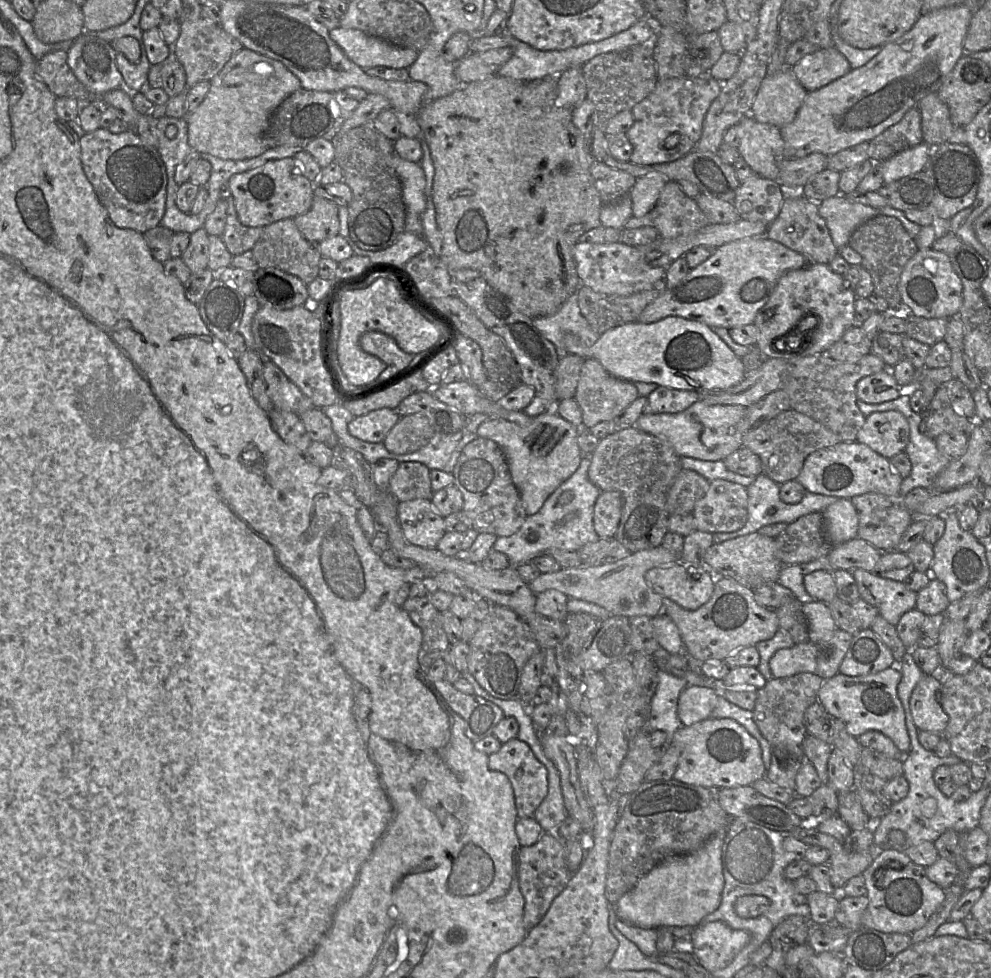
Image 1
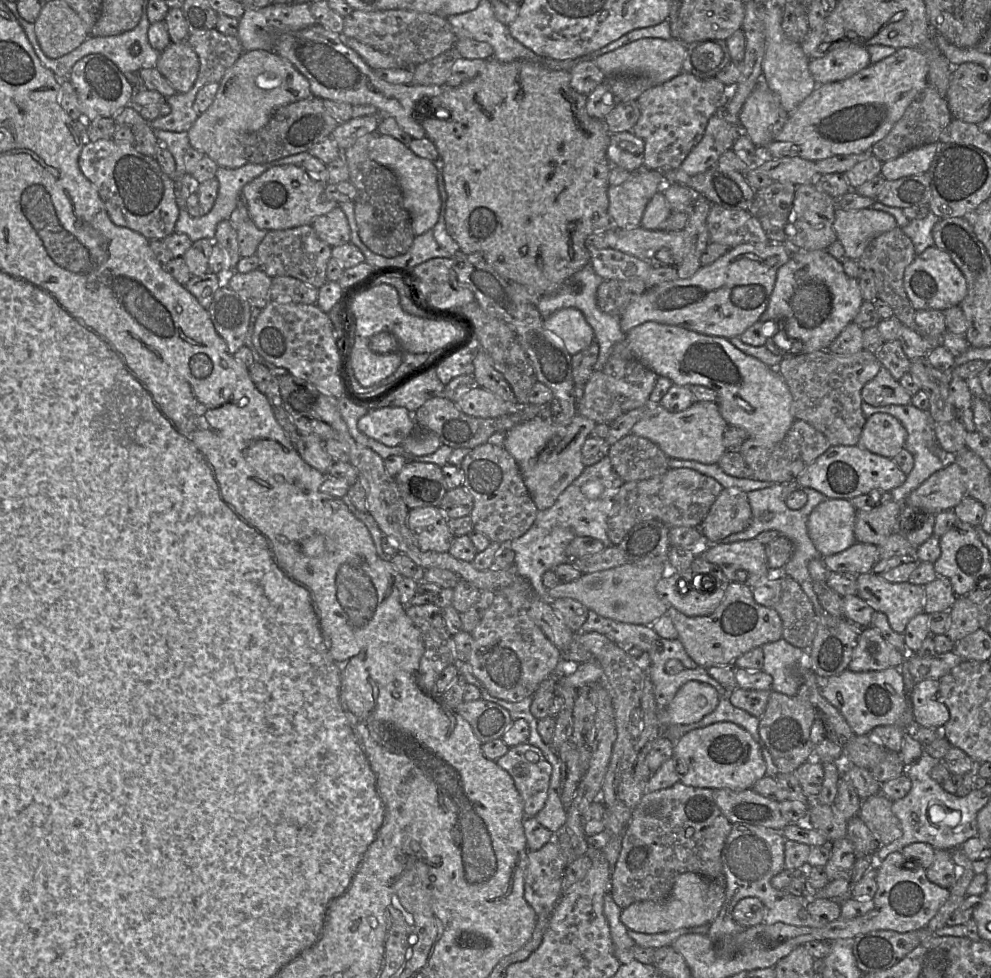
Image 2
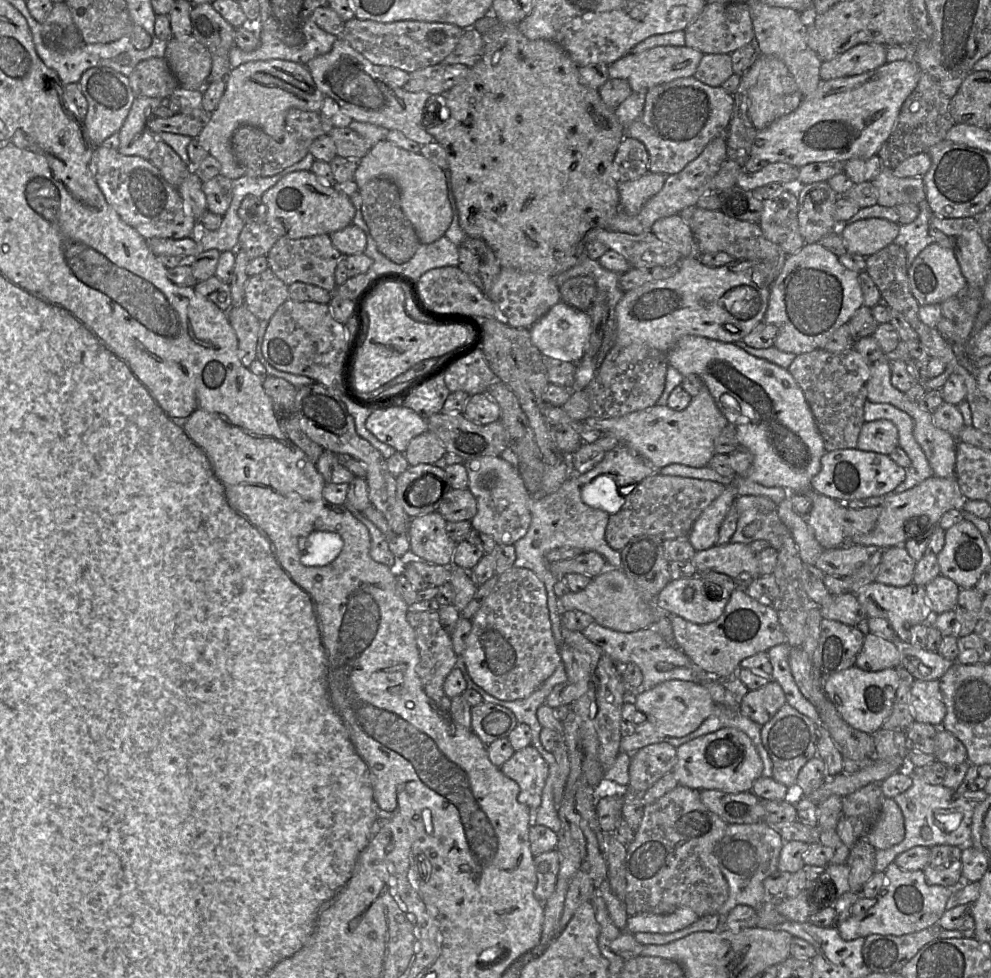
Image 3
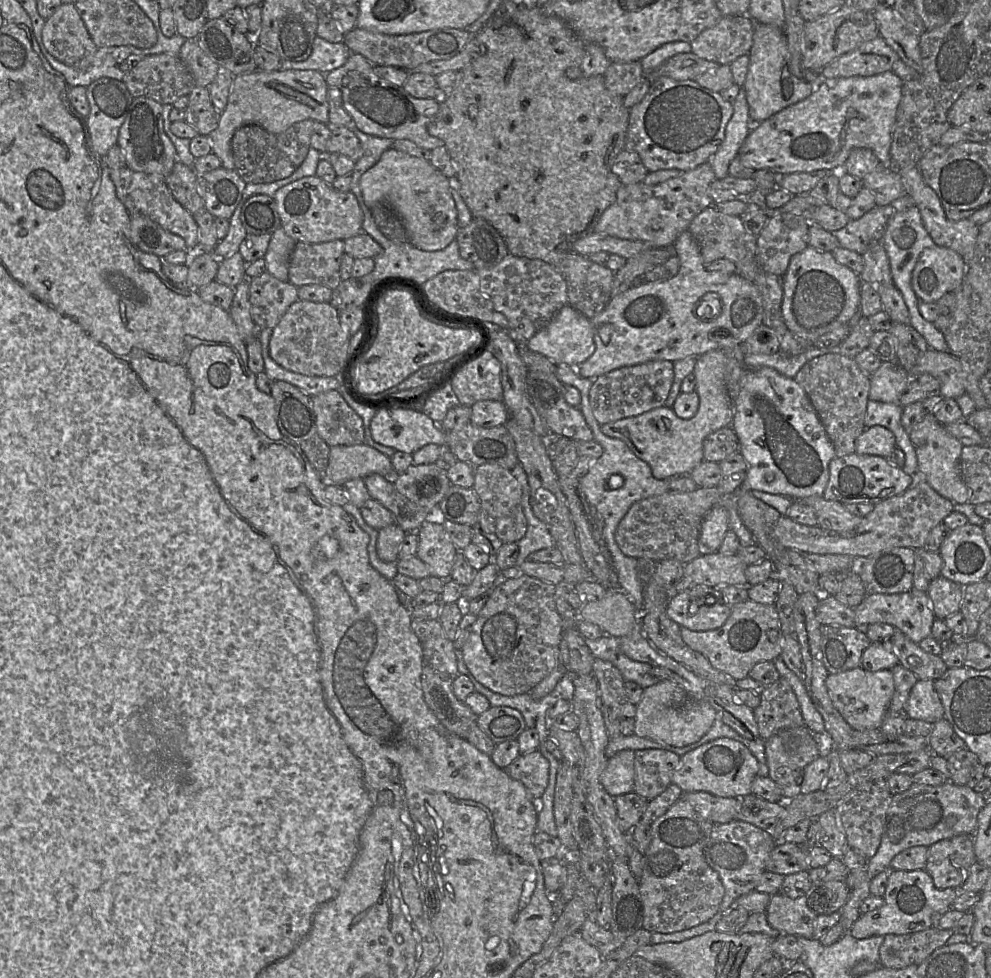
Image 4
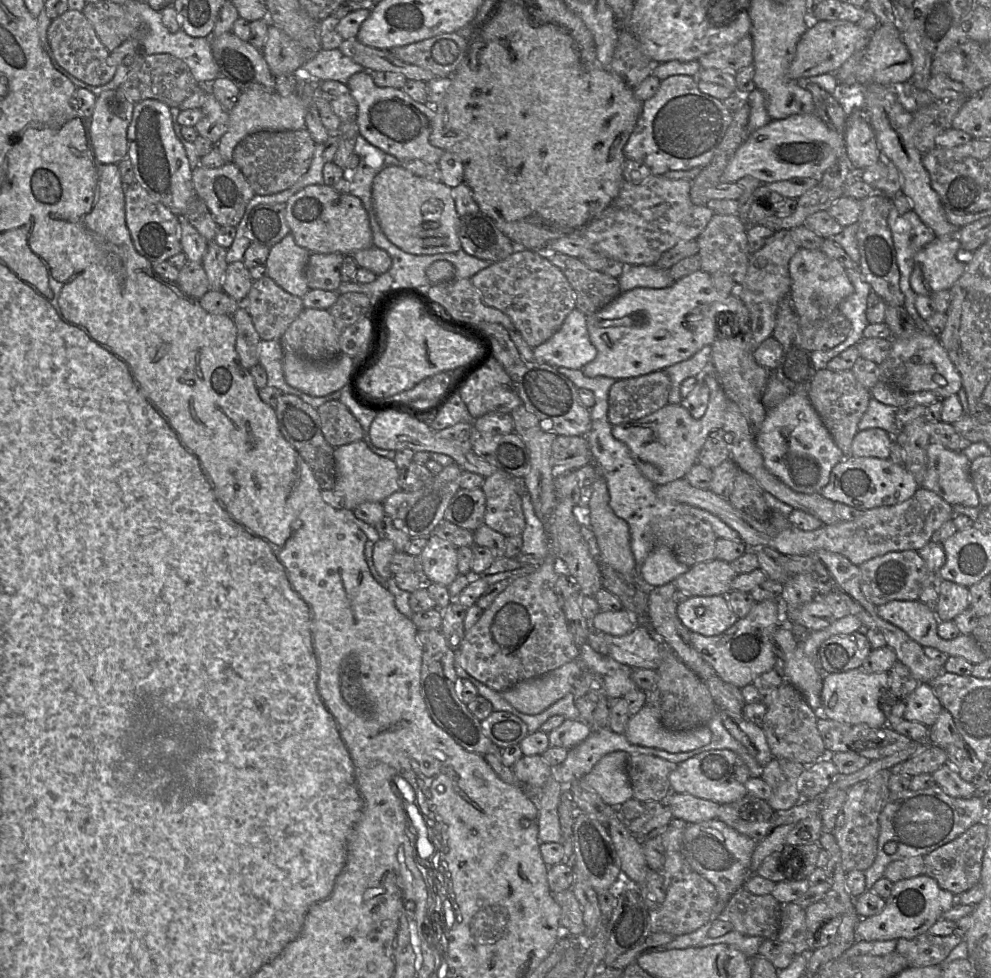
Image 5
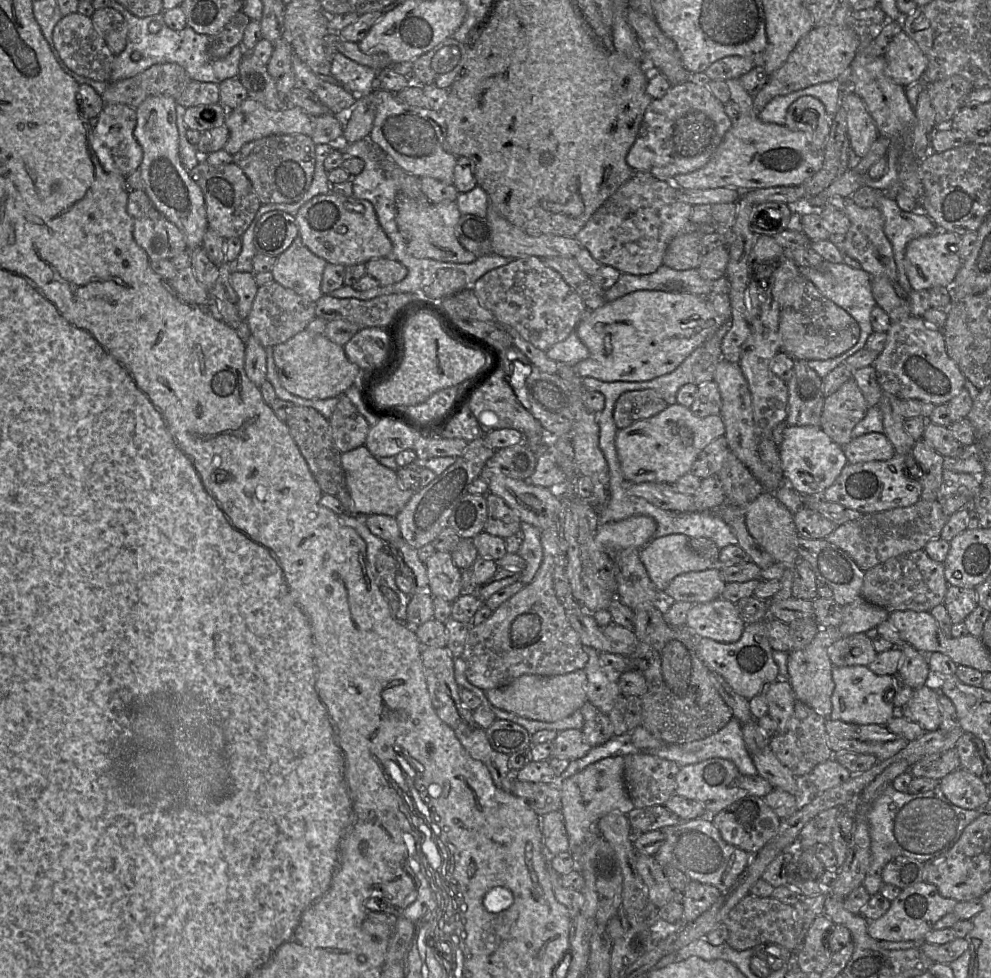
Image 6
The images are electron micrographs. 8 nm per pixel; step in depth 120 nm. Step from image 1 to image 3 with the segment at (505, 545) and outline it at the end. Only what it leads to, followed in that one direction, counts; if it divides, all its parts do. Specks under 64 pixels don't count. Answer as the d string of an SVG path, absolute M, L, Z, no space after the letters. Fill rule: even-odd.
M620 443L607 451L604 458L592 469L583 473L574 473L557 492L542 498L530 496L528 507L531 523L525 536L513 544L516 550L513 566L533 571L544 583L553 637L558 647L565 644L561 632L561 614L564 610L561 609L558 596L554 591L558 578L550 571L546 554L561 547L573 547L581 552L594 551L605 558L608 568L622 569L620 551L611 548L606 541L606 526L610 516L623 505L624 495L655 472L656 469L644 458ZM548 532L550 536L544 537Z

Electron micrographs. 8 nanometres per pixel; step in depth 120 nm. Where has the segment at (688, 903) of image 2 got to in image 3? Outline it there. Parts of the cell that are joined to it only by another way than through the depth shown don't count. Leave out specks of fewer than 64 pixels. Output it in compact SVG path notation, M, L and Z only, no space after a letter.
M689 907L678 908L670 914L641 913L628 917L626 930L632 934L638 932L667 934L681 930L698 919L699 917Z

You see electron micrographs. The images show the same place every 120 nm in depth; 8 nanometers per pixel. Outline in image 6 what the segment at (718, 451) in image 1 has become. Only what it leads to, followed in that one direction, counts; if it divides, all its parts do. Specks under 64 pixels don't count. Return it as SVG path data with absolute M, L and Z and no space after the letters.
M675 403L650 418L618 429L615 446L623 476L629 483L674 484L690 471L694 460L705 446L724 433L725 426L720 414L697 417L689 408Z

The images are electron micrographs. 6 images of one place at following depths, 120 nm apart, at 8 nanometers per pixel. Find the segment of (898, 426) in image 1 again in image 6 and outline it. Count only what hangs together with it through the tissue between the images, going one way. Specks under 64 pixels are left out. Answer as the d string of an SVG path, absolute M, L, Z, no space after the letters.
M878 432L852 438L843 451L849 463L889 460L896 453L887 436Z

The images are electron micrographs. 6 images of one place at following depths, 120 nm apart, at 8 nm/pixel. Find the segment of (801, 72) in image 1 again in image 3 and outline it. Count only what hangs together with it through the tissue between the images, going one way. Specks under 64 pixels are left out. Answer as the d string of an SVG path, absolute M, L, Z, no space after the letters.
M878 43L858 44L820 66L820 79L828 81L856 76L887 63L886 46Z

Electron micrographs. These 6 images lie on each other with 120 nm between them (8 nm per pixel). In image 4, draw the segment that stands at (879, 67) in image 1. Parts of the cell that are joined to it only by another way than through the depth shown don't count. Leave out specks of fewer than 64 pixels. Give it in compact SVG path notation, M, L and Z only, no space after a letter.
M893 70L867 77L821 80L811 95L804 100L781 110L761 123L754 123L754 129L739 150L740 162L752 170L766 169L781 175L820 169L839 171L853 149L868 148L879 159L882 167L889 168L892 133L903 85L904 81Z

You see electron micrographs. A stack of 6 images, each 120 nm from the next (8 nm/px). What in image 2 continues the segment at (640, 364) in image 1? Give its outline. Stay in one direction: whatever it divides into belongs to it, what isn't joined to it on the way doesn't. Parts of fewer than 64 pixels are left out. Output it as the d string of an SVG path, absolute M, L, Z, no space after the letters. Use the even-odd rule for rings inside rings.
M562 308L543 319L543 327L561 342L571 356L587 349L594 332L583 313L576 308ZM647 321L627 332L624 340L633 356L658 376L671 379L675 385L701 385L713 389L717 393L716 403L726 423L744 429L749 437L762 442L766 447L775 447L780 443L796 420L792 414L791 392L777 368L771 368L746 355L726 338L700 334L676 325Z

